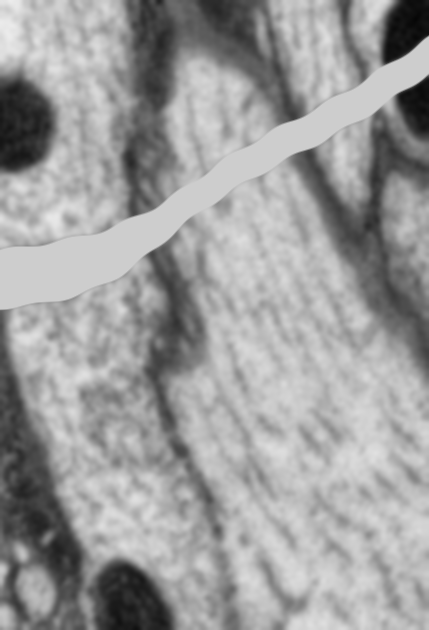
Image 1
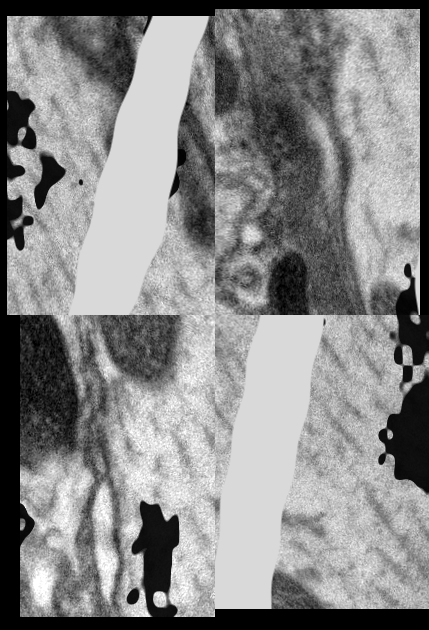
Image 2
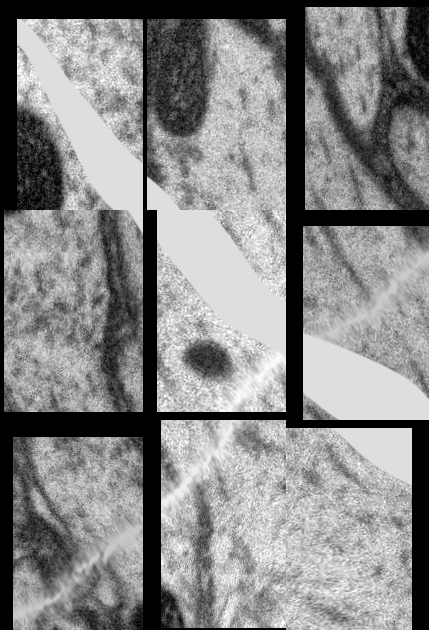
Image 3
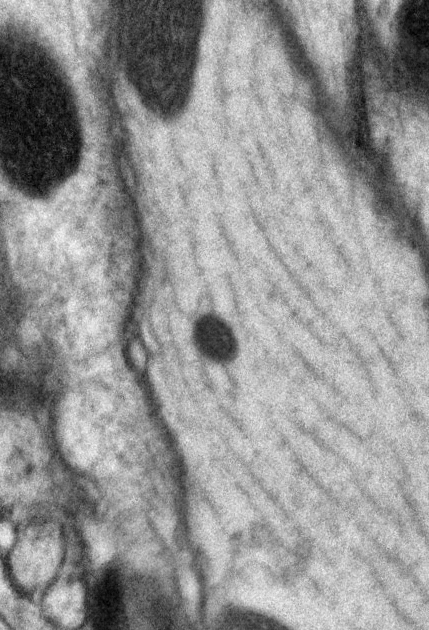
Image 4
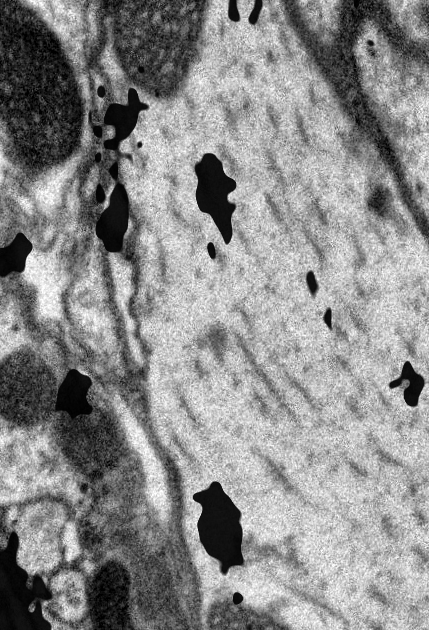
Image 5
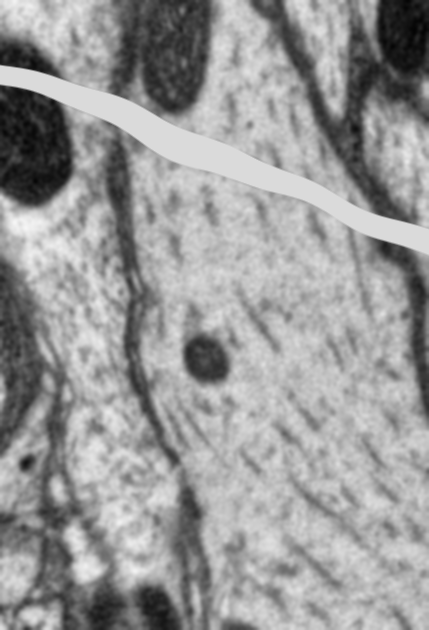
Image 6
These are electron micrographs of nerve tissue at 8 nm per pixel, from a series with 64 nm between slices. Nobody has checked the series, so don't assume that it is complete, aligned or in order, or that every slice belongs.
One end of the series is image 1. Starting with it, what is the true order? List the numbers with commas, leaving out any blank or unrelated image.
1, 3, 6, 4, 5, 2

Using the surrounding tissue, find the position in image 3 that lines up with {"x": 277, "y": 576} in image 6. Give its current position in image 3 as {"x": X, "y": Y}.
{"x": 281, "y": 578}

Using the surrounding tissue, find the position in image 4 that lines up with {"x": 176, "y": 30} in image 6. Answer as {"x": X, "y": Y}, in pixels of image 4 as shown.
{"x": 166, "y": 36}

